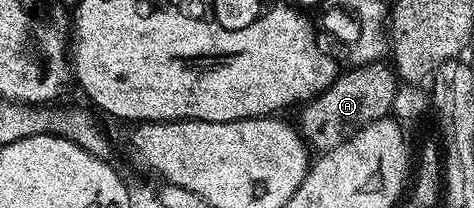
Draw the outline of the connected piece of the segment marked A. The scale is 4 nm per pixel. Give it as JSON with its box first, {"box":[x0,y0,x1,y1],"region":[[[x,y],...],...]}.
{"box":[299,61,399,153],"region":[[[380,61],[350,66],[349,71],[342,70],[337,80],[326,91],[308,100],[300,108],[301,123],[299,130],[308,146],[324,153],[347,141],[356,131],[361,131],[369,123],[386,118],[392,112],[397,96],[399,76],[388,62]]]}

